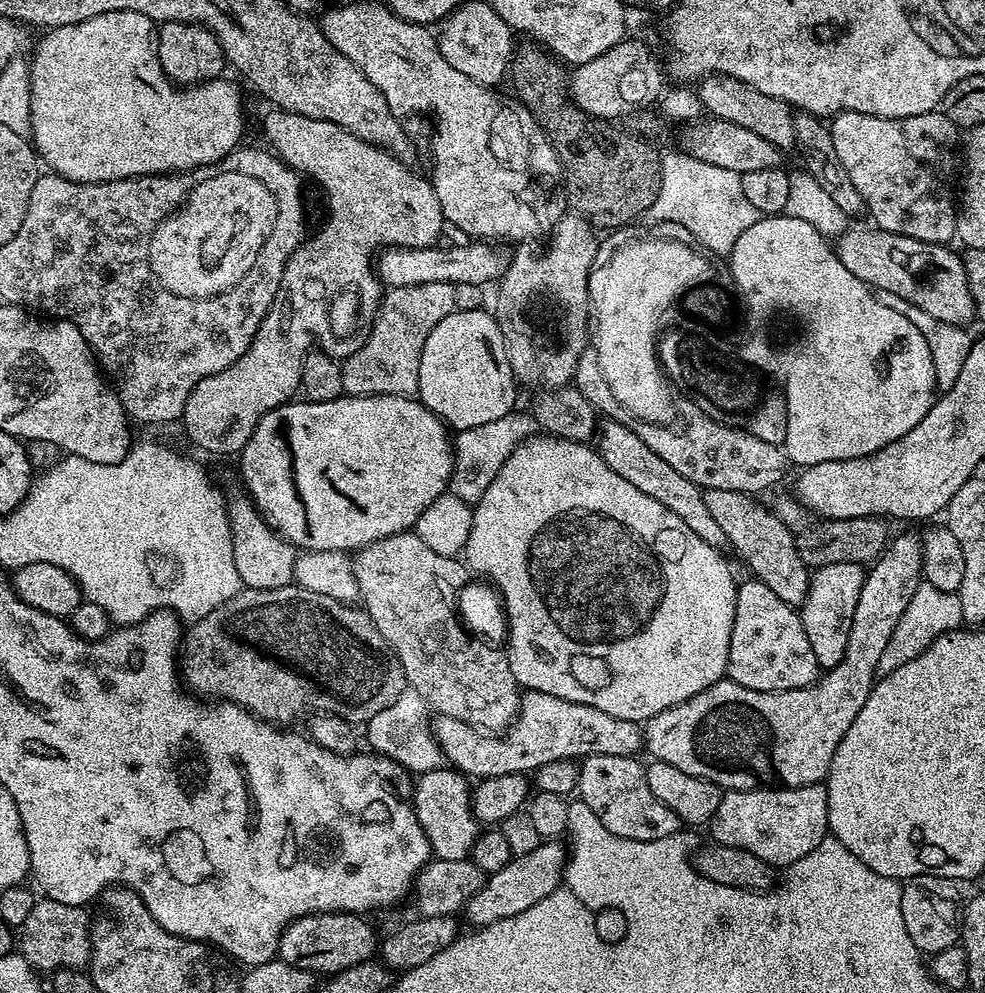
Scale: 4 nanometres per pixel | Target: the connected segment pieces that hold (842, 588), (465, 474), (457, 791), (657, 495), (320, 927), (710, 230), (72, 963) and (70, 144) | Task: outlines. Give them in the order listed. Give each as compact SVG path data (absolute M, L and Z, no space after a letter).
M827 564L825 568L815 569L811 573L808 593L798 611L806 638L810 638L810 650L814 650L814 658L821 669L838 666L846 654L854 606L858 606L858 594L862 594L865 575L865 569L859 564Z
M513 410L502 414L502 418L494 422L486 422L483 426L461 428L454 436L454 451L452 453L452 479L450 481L451 495L457 496L462 502L475 506L486 494L486 486L494 482L494 474L502 470L502 462L515 448L537 435L538 425L535 415L528 416L521 410Z
M441 766L415 777L410 792L412 809L432 847L432 856L438 860L466 860L482 828L472 813L472 793L469 777L451 766Z
M605 419L605 424L603 421L598 428L596 448L600 457L606 462L606 466L610 466L610 470L614 470L614 474L622 474L622 478L626 478L626 482L630 482L630 486L642 490L642 494L650 494L650 498L654 498L654 502L662 502L662 506L666 506L666 510L678 514L678 518L682 518L682 522L686 522L686 526L690 526L690 530L694 530L694 534L698 534L698 538L702 538L707 544L723 545L725 543L724 535L718 522L714 522L714 518L710 518L710 510L706 510L704 492L697 484L690 482L690 478L682 478L682 474L678 474L678 470L674 470L674 466L666 466L666 462L662 462L662 458L658 454L654 454L650 450L650 446L646 446L646 442L642 440L636 430L632 428L630 430L616 420L618 419Z
M319 912L313 916L299 916L280 939L279 959L285 964L313 974L341 972L350 966L373 959L378 952L378 935L363 915L354 912Z
M683 151L664 152L660 157L660 189L658 198L652 204L650 216L653 221L668 221L681 224L694 236L700 246L709 248L707 251L731 253L734 242L754 226L756 220L761 219L762 213L742 194L741 173L734 170L722 170L722 166L710 166L710 162L702 162L698 158L689 156Z
M37 899L26 922L18 926L18 951L37 973L51 974L62 968L84 970L89 967L94 928L91 923L88 925L88 916L84 911L81 906L66 906L66 902Z
M130 10L98 14L86 22L78 22L61 28L50 28L43 33L36 53L30 56L30 122L32 130L30 139L36 149L37 157L45 165L48 164L53 173L70 182L79 184L101 184L115 180L134 180L137 176L166 176L178 172L195 173L196 168L204 168L207 164L219 165L224 156L228 156L235 148L241 147L244 136L244 100L240 97L240 88L232 80L217 78L205 80L202 84L191 86L174 86L167 74L162 70L160 59L156 53L154 22L146 18L146 14L138 14Z

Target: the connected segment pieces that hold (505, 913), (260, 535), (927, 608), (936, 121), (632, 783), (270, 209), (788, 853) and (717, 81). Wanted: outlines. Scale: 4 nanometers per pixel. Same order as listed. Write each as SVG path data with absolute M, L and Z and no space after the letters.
M541 842L530 854L513 856L512 861L502 870L491 873L480 887L480 892L470 898L464 909L463 915L468 915L468 920L476 928L485 928L488 924L498 922L502 918L510 918L514 914L522 914L522 910L530 910L534 902L542 902L546 894L561 887L565 879L566 848L563 844L548 844Z
M241 494L227 501L230 534L234 542L234 566L238 566L238 578L245 588L274 590L293 583L294 566L298 549L279 536L260 516L247 495Z
M921 582L918 590L914 590L914 598L910 598L910 606L902 610L902 618L898 618L898 626L894 626L894 634L890 634L890 642L886 642L886 650L878 661L877 677L889 676L898 666L906 666L918 654L922 654L939 636L947 632L955 632L965 623L962 602L955 592L938 590Z
M943 111L923 112L917 116L902 118L901 120L888 120L884 116L871 116L861 112L840 112L836 116L831 117L830 127L832 129L832 137L834 138L834 150L838 150L838 158L842 162L842 166L850 174L858 194L862 194L867 215L870 214L876 219L873 220L875 227L894 234L906 234L910 238L918 238L927 244L947 245L949 242L952 242L948 240L955 241L957 239L956 214L958 204L954 196L952 200L952 159L955 156L957 159L958 156L958 129L955 124L950 122L950 118L944 116Z
M636 756L583 757L582 763L579 765L579 799L583 800L586 806L598 816L598 821L606 826L606 830L610 834L617 835L618 838L638 839L642 842L666 838L667 835L680 831L682 822L668 806L662 802L658 802L658 798L654 798L654 794L646 782L645 765L643 763L639 764L638 761L639 759Z
M215 171L206 180L197 181L182 209L155 228L148 247L148 261L156 278L171 293L180 297L212 297L228 292L246 276L273 230L277 200L266 184L241 171Z
M823 783L797 788L761 786L746 792L728 790L710 821L712 840L741 848L773 866L787 866L806 858L829 835L828 790Z
M720 72L705 75L699 84L700 106L709 117L734 122L734 126L742 126L745 130L754 130L754 134L766 138L766 142L781 150L796 148L794 112L786 102L770 98L770 94L762 94L762 90L754 90L754 86L746 86L746 82L738 82L738 78L723 76Z

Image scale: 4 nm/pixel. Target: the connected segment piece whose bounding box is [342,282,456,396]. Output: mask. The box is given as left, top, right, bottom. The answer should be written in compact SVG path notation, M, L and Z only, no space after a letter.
M430 282L422 286L394 288L383 293L380 310L372 321L372 329L366 342L342 364L342 386L350 396L412 396L418 393L418 366L422 366L422 346L430 338L430 330L455 312L454 287L442 282Z

